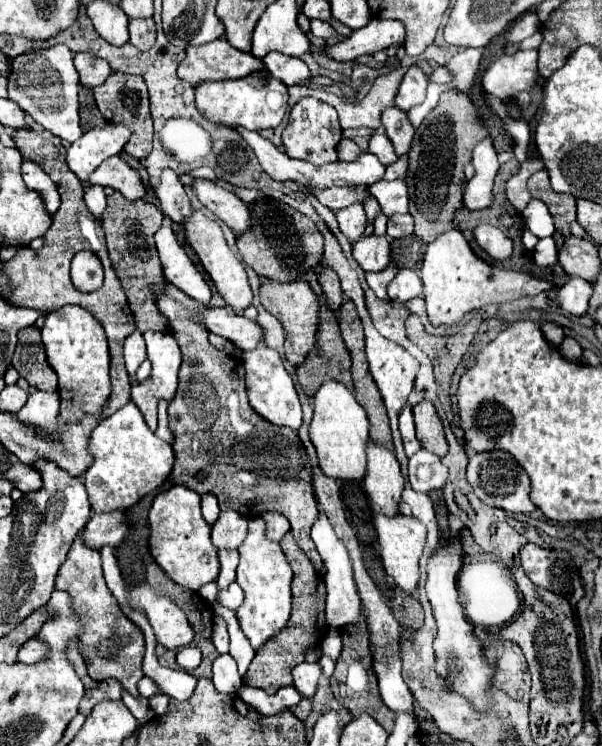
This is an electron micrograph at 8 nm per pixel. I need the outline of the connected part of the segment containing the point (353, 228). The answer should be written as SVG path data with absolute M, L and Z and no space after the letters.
M362 203L348 205L348 209L336 211L336 219L338 219L340 231L350 239L350 243L354 243L358 237L362 237L364 225L366 225L366 215L364 215Z

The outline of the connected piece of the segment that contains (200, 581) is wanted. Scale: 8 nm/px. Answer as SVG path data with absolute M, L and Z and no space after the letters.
M174 485L168 491L156 495L150 507L150 553L156 563L168 573L168 577L192 591L198 591L204 583L210 583L218 577L220 563L218 553L210 541L210 525L200 513L200 495Z

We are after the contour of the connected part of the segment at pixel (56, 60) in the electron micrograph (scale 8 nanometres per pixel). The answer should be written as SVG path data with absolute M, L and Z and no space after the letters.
M64 45L48 49L32 49L20 57L10 59L12 73L8 77L8 99L20 105L38 125L52 131L60 139L73 143L82 135L78 117L78 73L72 55Z

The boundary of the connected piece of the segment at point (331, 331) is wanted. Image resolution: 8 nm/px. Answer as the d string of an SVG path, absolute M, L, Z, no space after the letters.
M320 305L320 325L318 325L318 333L316 333L316 349L304 359L304 363L300 363L296 367L296 375L298 375L298 383L302 385L302 389L306 391L308 397L312 397L316 393L316 389L326 381L326 379L336 379L340 383L344 383L350 391L352 391L352 377L350 377L350 355L342 343L342 335L340 335L340 327L338 327L338 317L336 313L328 307L328 305Z

